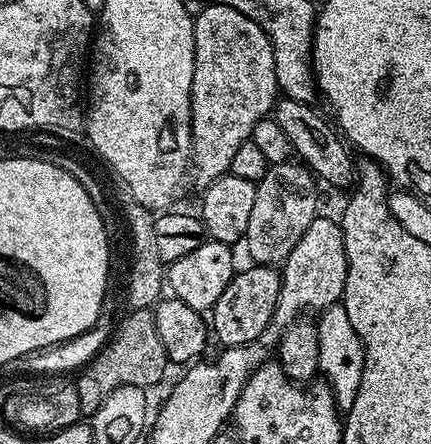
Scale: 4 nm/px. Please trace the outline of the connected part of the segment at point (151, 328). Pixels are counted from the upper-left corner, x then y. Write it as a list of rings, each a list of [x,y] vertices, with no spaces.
[[[153,309],[149,310],[130,310],[127,318],[120,321],[113,327],[113,333],[105,342],[99,352],[90,359],[76,378],[78,395],[80,396],[80,408],[83,415],[92,416],[100,408],[100,404],[104,404],[104,400],[108,396],[112,396],[112,392],[116,392],[116,388],[124,388],[125,386],[140,386],[143,388],[151,388],[166,374],[166,366],[168,367],[168,359],[164,352],[164,344],[160,344],[160,332],[156,332],[156,320],[154,319]]]

